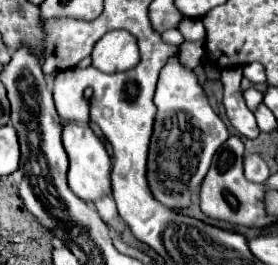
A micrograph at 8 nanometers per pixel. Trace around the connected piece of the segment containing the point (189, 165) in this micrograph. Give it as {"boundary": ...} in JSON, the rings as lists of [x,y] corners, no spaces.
{"boundary":[[[178,57],[170,59],[162,69],[154,103],[158,107],[154,133],[148,151],[148,185],[154,199],[164,207],[182,213],[190,207],[194,187],[200,187],[204,175],[208,173],[210,161],[216,155],[218,147],[230,137],[228,127],[212,111],[204,89],[198,85],[194,71],[184,69]]]}

